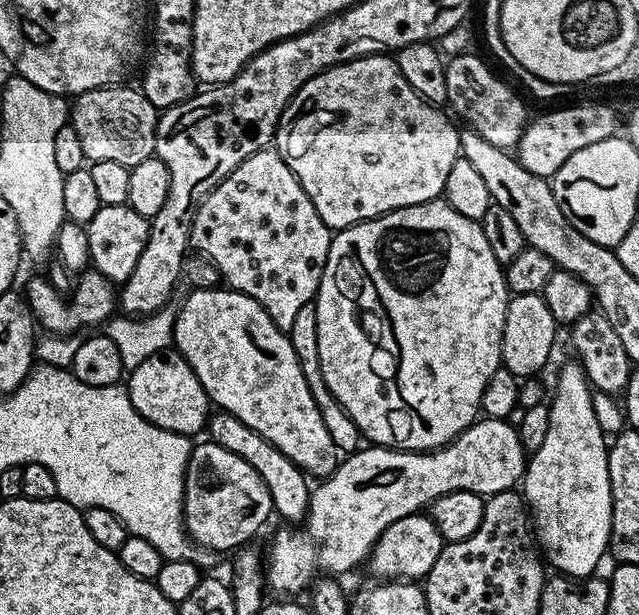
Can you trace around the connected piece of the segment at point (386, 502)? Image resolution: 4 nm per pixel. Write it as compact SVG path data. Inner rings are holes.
M486 416L472 422L469 428L465 428L447 445L430 452L391 450L387 446L374 444L366 448L346 455L335 467L335 471L322 479L318 483L319 487L316 485L312 489L307 516L301 528L283 528L287 530L276 532L271 547L267 552L265 550L265 582L270 589L272 586L275 590L306 591L320 572L340 576L339 574L345 573L346 570L353 569L362 558L364 561L368 557L375 541L389 524L410 514L420 513L449 492L464 490L490 496L497 492L514 490L520 485L529 461L519 439L518 429L511 426L507 420Z

